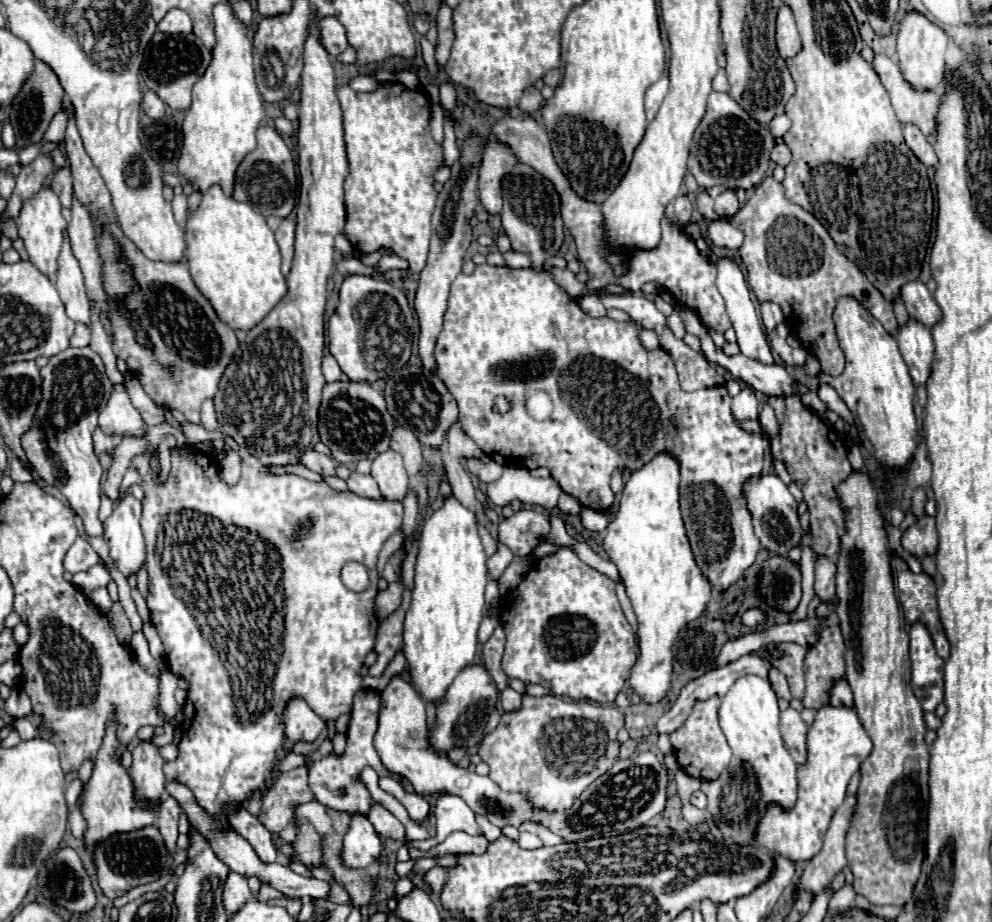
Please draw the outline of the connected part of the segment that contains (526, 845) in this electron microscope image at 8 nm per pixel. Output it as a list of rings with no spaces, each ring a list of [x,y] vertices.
[[[520,833],[518,845],[520,845],[522,849],[538,849],[538,847],[542,847],[542,841],[540,841],[540,837],[534,835],[534,833]]]

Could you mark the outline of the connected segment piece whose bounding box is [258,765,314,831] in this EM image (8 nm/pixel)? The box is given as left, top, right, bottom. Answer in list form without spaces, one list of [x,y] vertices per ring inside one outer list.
[[[300,765],[282,773],[268,789],[262,799],[258,819],[268,831],[282,831],[282,827],[294,825],[296,807],[312,799],[312,791],[308,789],[308,767]]]

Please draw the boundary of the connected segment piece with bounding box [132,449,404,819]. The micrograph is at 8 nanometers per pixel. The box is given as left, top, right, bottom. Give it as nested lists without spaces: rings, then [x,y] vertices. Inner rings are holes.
[[[174,449],[174,453],[172,453],[172,471],[170,471],[170,479],[168,479],[164,485],[158,485],[156,475],[152,475],[152,471],[148,469],[148,461],[146,461],[142,455],[134,457],[134,459],[132,459],[132,465],[134,465],[134,467],[138,469],[138,473],[144,477],[142,489],[144,489],[144,493],[146,493],[146,497],[144,497],[144,501],[142,501],[142,505],[144,505],[144,511],[142,511],[142,531],[144,531],[144,537],[146,537],[146,565],[148,565],[148,575],[150,575],[150,591],[148,591],[148,597],[146,597],[146,601],[148,601],[148,609],[150,609],[150,617],[152,617],[152,623],[154,623],[154,627],[156,627],[156,631],[158,631],[158,635],[160,635],[164,647],[166,647],[166,653],[168,653],[168,667],[170,667],[170,671],[172,671],[176,677],[184,677],[184,679],[188,681],[188,685],[190,685],[190,689],[188,689],[188,699],[186,699],[186,703],[184,703],[182,741],[178,743],[178,751],[180,751],[180,755],[178,755],[176,761],[164,763],[164,775],[166,775],[166,779],[168,779],[168,777],[176,777],[176,781],[184,781],[184,785],[188,785],[188,787],[192,789],[192,793],[194,793],[198,805],[204,807],[204,809],[206,809],[208,813],[212,813],[214,817],[222,819],[222,807],[224,807],[224,805],[242,805],[242,803],[244,803],[254,791],[260,789],[260,785],[264,783],[264,779],[266,779],[268,773],[272,771],[274,763],[278,761],[276,751],[282,751],[282,739],[284,739],[282,711],[284,711],[284,705],[286,705],[286,701],[288,701],[290,697],[302,697],[302,699],[304,699],[304,701],[306,701],[306,703],[308,703],[308,705],[310,705],[320,717],[322,717],[322,719],[338,719],[340,715],[350,713],[352,697],[354,697],[356,689],[362,689],[360,667],[362,667],[364,657],[368,655],[368,651],[374,649],[374,637],[376,637],[376,627],[378,627],[378,619],[376,619],[376,615],[374,615],[374,597],[376,597],[376,593],[378,593],[378,573],[376,573],[378,553],[380,553],[384,541],[386,541],[396,529],[402,527],[402,513],[404,513],[404,509],[402,509],[402,503],[400,503],[400,501],[390,501],[390,499],[378,499],[378,501],[376,501],[376,499],[368,499],[368,497],[358,497],[358,495],[352,493],[352,491],[336,491],[336,489],[328,487],[324,481],[320,481],[320,483],[312,483],[312,481],[302,479],[302,477],[296,477],[296,475],[280,475],[280,477],[278,477],[278,475],[268,475],[268,473],[264,473],[264,465],[262,465],[256,457],[246,457],[246,459],[244,459],[244,463],[242,463],[242,479],[240,479],[240,483],[238,483],[236,487],[228,487],[228,485],[224,485],[224,483],[220,481],[220,477],[218,477],[218,463],[216,463],[214,459],[210,459],[210,457],[212,457],[212,455],[202,455],[202,453],[198,453],[198,451],[192,451],[188,457],[180,457],[180,455],[178,455],[178,449]],[[188,543],[192,543],[192,551],[200,551],[200,555],[204,555],[202,551],[206,551],[208,557],[210,557],[210,561],[198,561],[198,563],[196,563],[198,567],[204,567],[204,569],[194,569],[194,575],[188,573],[188,571],[182,571],[182,557],[188,557],[188,553],[186,553],[186,545],[188,545]],[[346,561],[358,561],[358,563],[364,563],[364,565],[366,565],[366,569],[370,571],[370,589],[366,589],[364,593],[352,593],[350,589],[344,587],[344,583],[340,581],[340,569],[342,569],[342,565],[344,565]]]

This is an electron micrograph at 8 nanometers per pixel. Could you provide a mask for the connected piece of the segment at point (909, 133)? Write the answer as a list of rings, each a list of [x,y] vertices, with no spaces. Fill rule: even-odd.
[[[904,125],[904,141],[912,149],[912,153],[926,165],[932,167],[938,163],[938,157],[932,149],[932,145],[926,141],[926,137],[916,129],[916,125]]]

